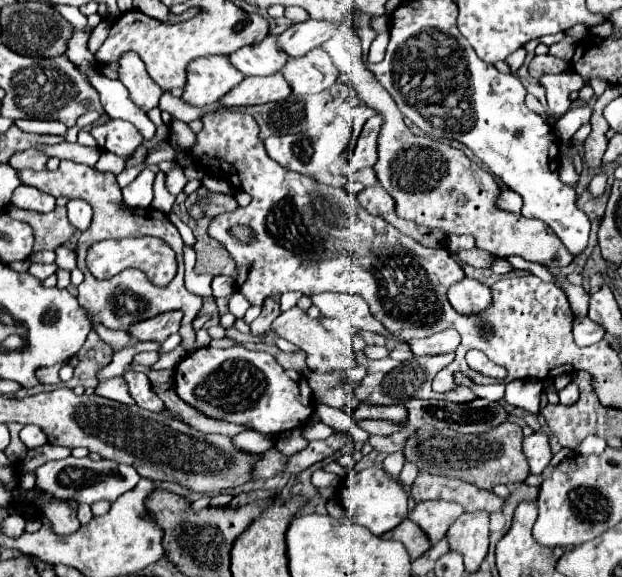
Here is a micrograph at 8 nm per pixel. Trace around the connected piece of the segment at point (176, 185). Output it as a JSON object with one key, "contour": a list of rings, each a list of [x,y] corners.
{"contour":[[[174,167],[170,173],[166,173],[166,187],[172,195],[178,195],[186,183],[188,183],[188,179],[186,179],[182,167]]]}

